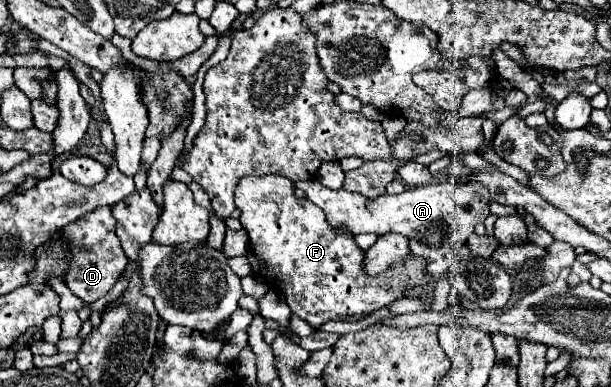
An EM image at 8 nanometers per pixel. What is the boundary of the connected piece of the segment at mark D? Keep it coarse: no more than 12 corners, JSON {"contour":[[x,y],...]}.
{"contour":[[111,208],[65,226],[87,248],[69,260],[67,288],[85,304],[103,298],[127,266]]}

